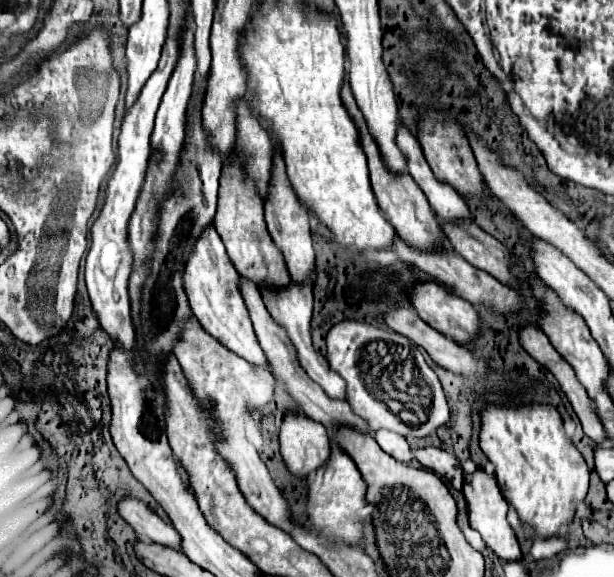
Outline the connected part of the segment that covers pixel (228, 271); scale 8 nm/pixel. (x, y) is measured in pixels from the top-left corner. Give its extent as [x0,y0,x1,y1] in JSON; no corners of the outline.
[185,226,267,368]

